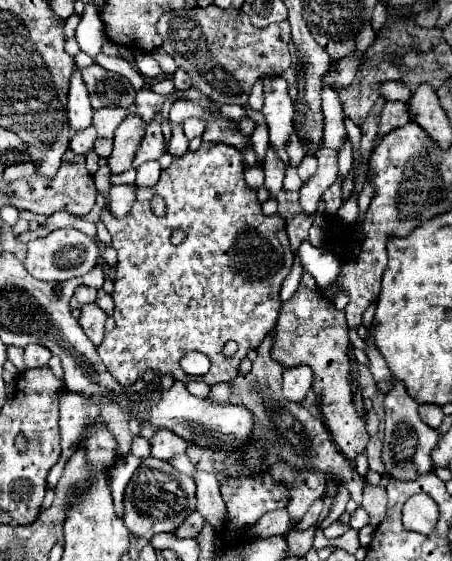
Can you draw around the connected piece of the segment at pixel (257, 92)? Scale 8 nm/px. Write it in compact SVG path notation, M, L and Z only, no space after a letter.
M271 74L271 76L261 76L261 78L255 82L255 86L253 86L251 94L249 94L249 106L251 106L251 110L261 110L261 108L263 108L263 86L265 86L267 82L275 80L275 78L277 78L277 76Z

